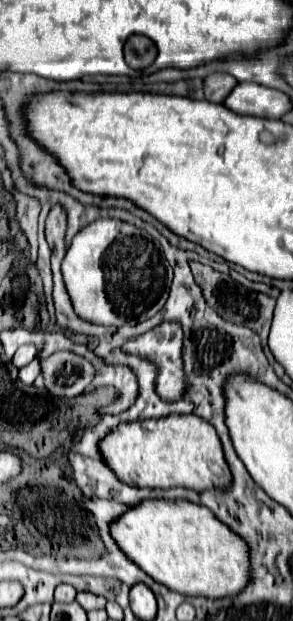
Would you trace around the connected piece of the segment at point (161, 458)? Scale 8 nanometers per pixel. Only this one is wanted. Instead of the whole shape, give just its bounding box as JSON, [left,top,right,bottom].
[98,413,232,491]

